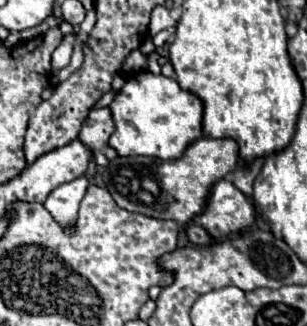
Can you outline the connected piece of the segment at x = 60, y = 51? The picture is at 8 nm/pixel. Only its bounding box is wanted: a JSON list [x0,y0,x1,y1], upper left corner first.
[51,34,75,74]

